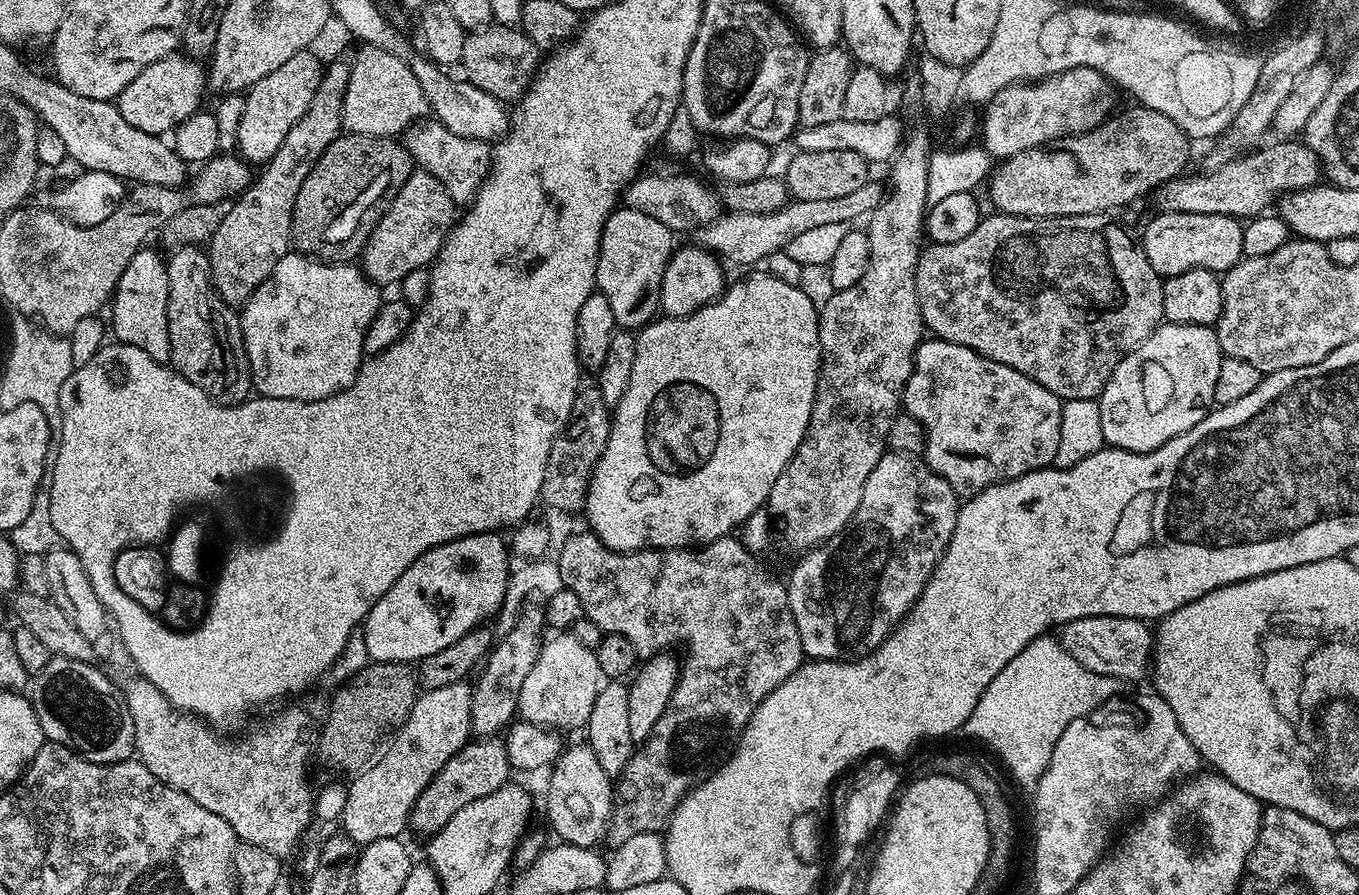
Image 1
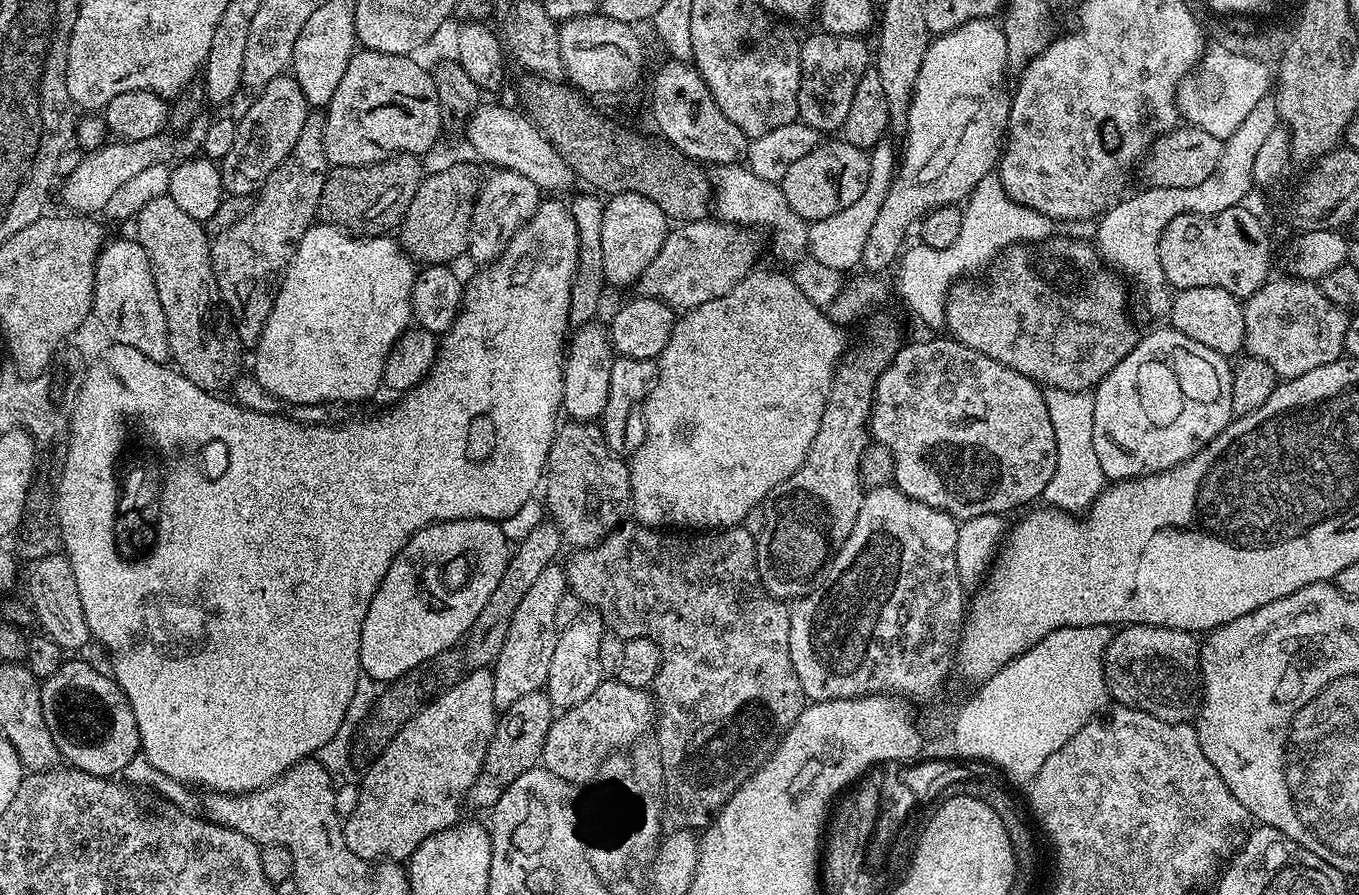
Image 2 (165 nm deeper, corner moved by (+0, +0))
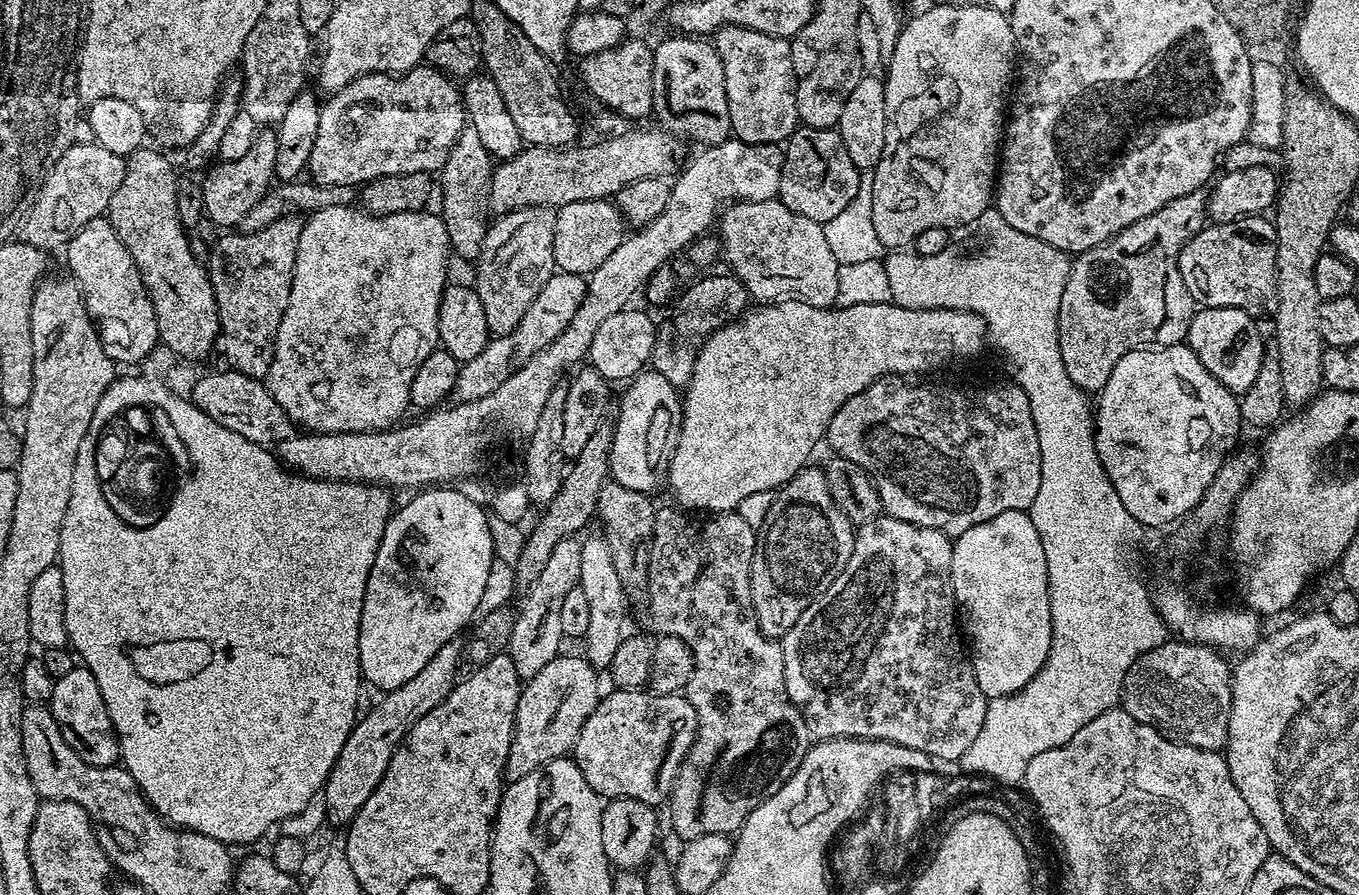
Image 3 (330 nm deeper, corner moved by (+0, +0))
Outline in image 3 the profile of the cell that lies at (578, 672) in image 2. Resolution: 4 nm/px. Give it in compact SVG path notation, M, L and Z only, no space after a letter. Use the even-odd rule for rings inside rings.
M603 535L583 537L580 549L582 550L582 574L579 587L586 593L586 607L590 609L590 626L586 630L582 641L583 655L597 670L607 669L614 658L614 653L623 642L626 635L624 619L628 616L630 598L624 592L622 578L618 578L618 570L614 570L614 558L610 554L610 546L605 542Z

